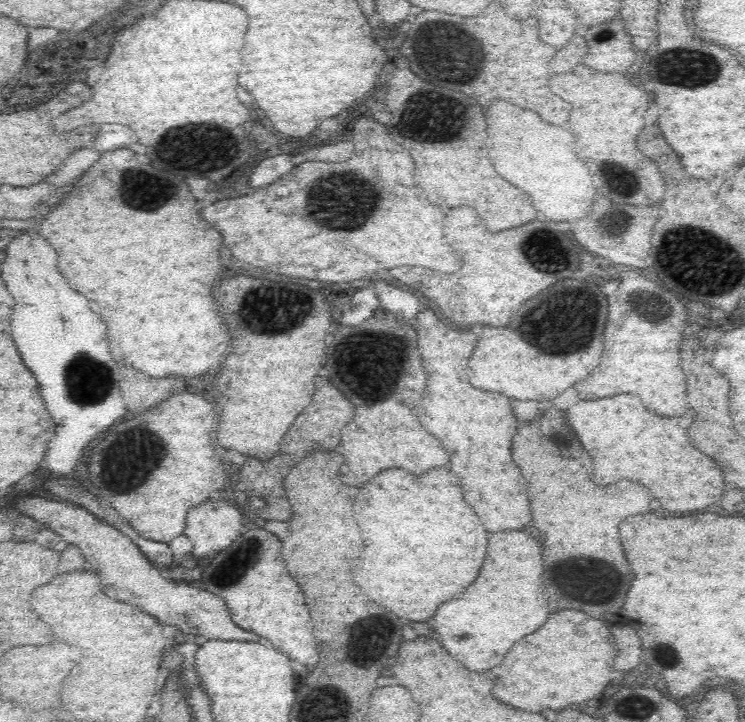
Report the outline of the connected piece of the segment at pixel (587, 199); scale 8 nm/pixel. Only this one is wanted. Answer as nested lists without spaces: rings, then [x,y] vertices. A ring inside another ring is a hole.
[[[494,100],[486,110],[486,118],[486,156],[492,160],[492,168],[500,178],[510,182],[510,186],[530,194],[534,208],[552,220],[584,218],[591,213],[596,186],[586,164],[578,162],[574,152],[576,142],[568,130],[548,124],[536,112],[518,108],[504,100]]]

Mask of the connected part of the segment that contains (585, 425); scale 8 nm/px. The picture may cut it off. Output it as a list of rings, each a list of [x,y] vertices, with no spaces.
[[[622,394],[578,402],[566,410],[566,418],[582,440],[582,446],[590,452],[596,482],[602,486],[614,484],[620,478],[640,480],[654,498],[664,502],[662,508],[668,512],[700,510],[710,506],[712,498],[724,494],[720,484],[726,482],[720,466],[700,450],[694,450],[688,440],[688,426],[694,422],[690,416],[662,418],[646,412],[638,396]]]

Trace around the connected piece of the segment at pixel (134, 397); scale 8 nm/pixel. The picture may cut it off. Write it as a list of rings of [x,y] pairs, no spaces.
[[[126,368],[124,380],[120,384],[128,410],[146,410],[156,402],[168,398],[174,388],[174,378],[150,378],[136,368]]]

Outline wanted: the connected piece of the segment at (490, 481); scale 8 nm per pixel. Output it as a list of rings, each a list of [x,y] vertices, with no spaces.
[[[430,308],[417,314],[413,325],[418,330],[418,348],[428,374],[426,392],[414,410],[416,416],[428,432],[444,442],[446,452],[450,452],[448,468],[460,478],[464,498],[476,510],[486,530],[524,528],[532,514],[526,496],[526,480],[510,458],[510,440],[518,428],[510,398],[500,392],[478,390],[470,386],[466,376],[466,362],[472,356],[478,336],[470,330],[448,328]]]

